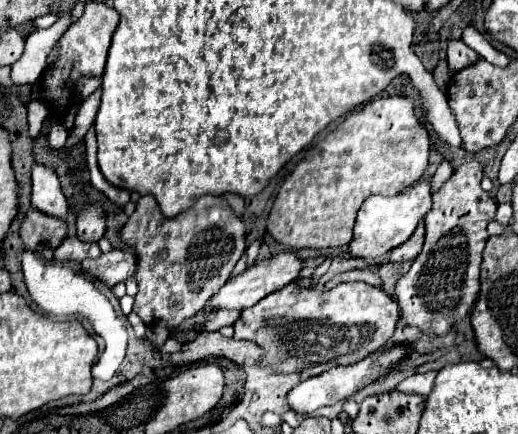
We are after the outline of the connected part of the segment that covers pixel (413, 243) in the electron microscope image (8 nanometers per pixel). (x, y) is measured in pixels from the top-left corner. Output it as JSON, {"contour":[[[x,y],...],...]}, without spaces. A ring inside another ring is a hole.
{"contour":[[[423,224],[417,226],[417,230],[411,234],[411,238],[407,242],[403,242],[401,246],[393,248],[391,250],[391,256],[389,256],[389,262],[405,262],[405,260],[413,260],[419,250],[423,248],[423,238],[425,238],[425,228]]]}

